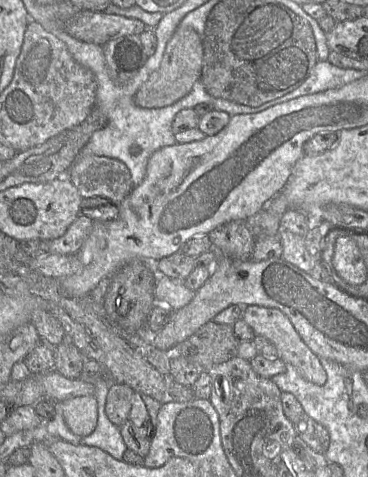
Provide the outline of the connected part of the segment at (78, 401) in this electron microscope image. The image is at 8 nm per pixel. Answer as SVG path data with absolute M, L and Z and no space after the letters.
M94 394L73 397L56 403L61 404L65 423L75 435L83 438L95 430L98 405Z

